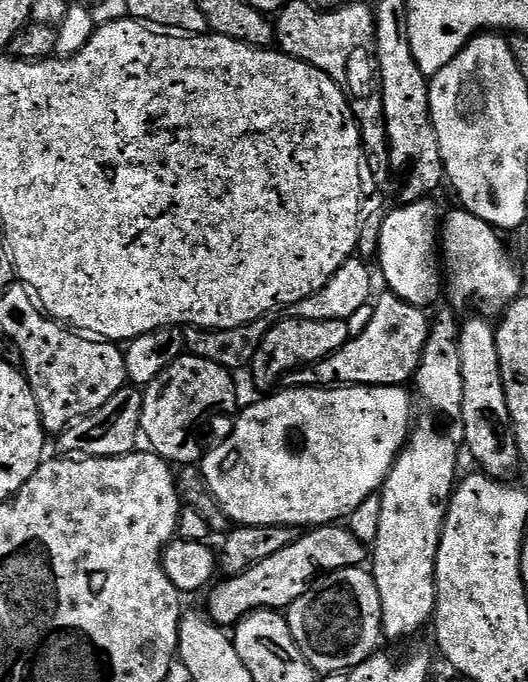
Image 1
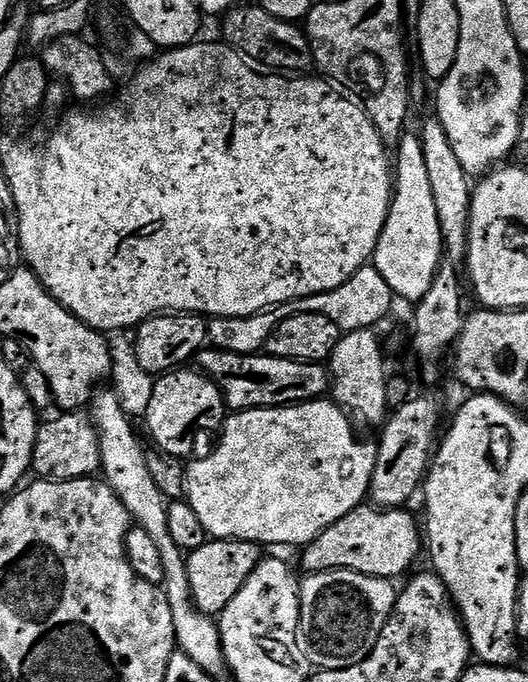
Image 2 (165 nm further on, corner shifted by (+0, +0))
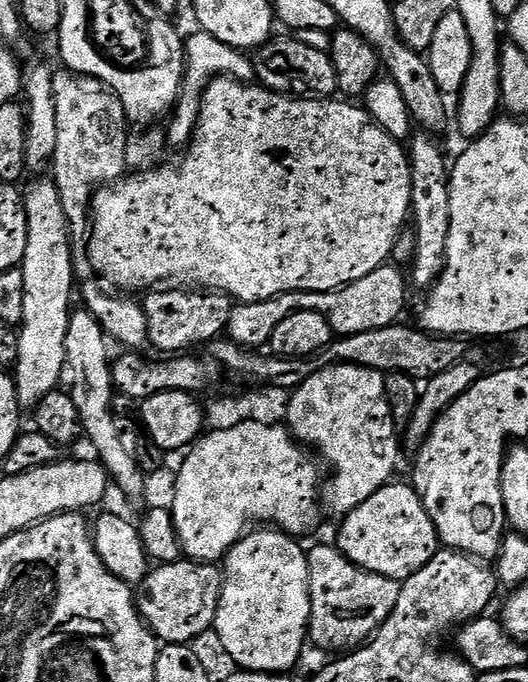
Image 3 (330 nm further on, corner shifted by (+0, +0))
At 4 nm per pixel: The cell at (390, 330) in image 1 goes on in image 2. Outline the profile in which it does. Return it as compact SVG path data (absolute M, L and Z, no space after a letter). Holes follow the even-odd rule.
M205 347L199 353L199 371L209 376L222 390L224 403L233 413L255 408L286 408L289 404L305 404L327 397L330 392L330 372L323 363L314 360L287 360L267 354L239 356L221 348Z

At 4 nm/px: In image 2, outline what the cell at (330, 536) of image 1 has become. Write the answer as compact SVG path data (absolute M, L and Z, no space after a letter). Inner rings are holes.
M361 506L346 514L334 526L330 526L314 542L310 542L303 549L304 572L329 572L330 570L350 570L367 576L377 576L383 580L392 580L400 576L416 560L416 555L422 552L422 528L416 525L414 517L404 508L386 508L381 510L376 506Z

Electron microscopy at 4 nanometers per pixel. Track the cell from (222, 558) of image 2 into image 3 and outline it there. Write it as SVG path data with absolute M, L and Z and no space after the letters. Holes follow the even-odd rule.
M181 558L172 564L161 564L153 567L148 573L148 579L138 585L138 607L148 629L155 634L156 639L164 644L191 645L204 631L211 629L216 623L218 602L224 589L224 573L215 563L201 562Z

